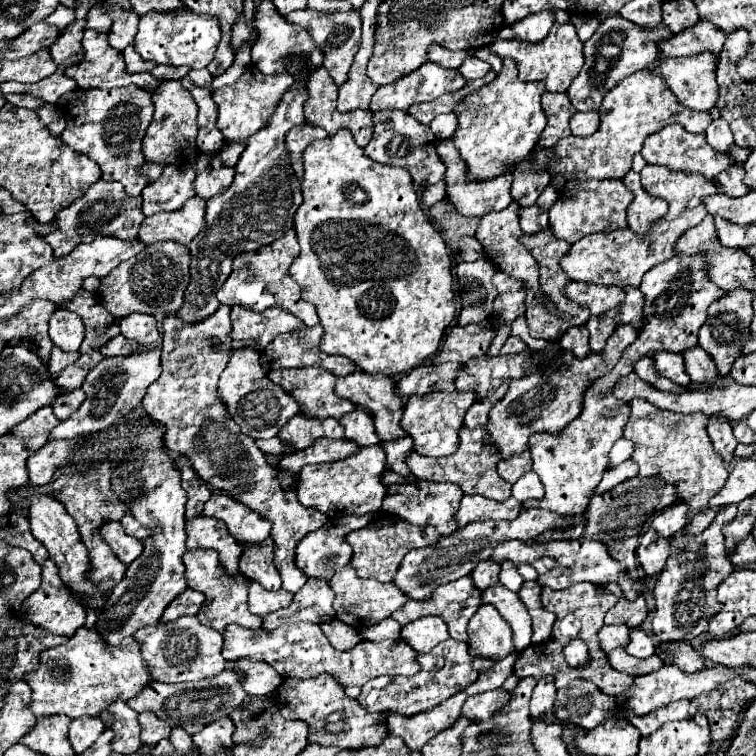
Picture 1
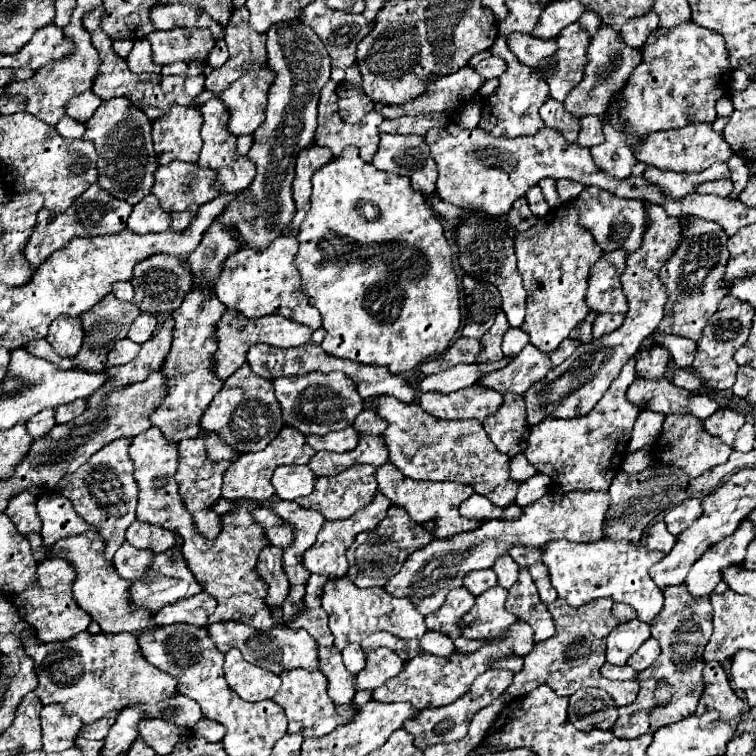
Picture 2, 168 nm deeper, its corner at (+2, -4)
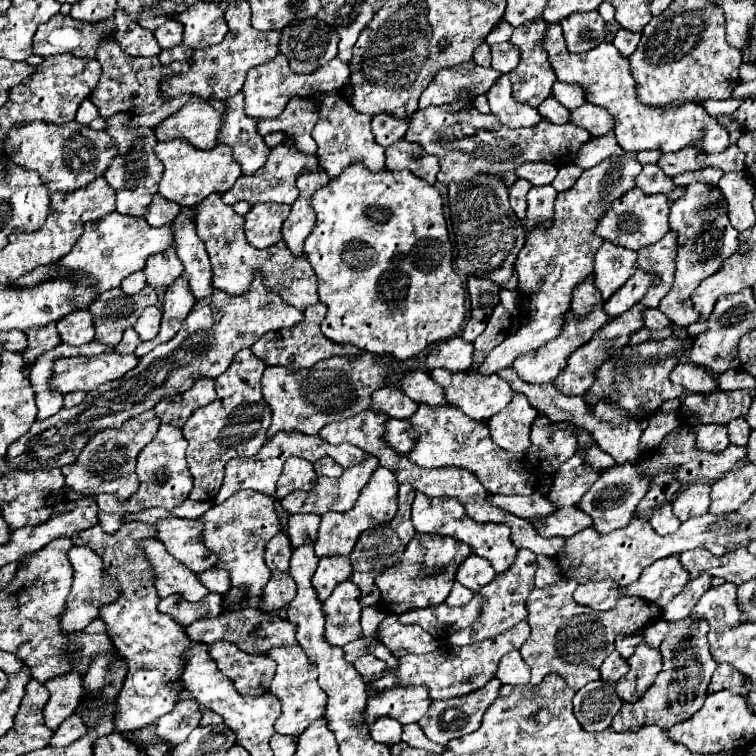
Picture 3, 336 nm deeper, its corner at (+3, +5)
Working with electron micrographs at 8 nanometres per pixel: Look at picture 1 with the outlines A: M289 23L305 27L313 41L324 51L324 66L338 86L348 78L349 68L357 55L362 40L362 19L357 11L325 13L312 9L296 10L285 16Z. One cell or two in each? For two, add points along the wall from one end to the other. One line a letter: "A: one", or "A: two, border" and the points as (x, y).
A: one

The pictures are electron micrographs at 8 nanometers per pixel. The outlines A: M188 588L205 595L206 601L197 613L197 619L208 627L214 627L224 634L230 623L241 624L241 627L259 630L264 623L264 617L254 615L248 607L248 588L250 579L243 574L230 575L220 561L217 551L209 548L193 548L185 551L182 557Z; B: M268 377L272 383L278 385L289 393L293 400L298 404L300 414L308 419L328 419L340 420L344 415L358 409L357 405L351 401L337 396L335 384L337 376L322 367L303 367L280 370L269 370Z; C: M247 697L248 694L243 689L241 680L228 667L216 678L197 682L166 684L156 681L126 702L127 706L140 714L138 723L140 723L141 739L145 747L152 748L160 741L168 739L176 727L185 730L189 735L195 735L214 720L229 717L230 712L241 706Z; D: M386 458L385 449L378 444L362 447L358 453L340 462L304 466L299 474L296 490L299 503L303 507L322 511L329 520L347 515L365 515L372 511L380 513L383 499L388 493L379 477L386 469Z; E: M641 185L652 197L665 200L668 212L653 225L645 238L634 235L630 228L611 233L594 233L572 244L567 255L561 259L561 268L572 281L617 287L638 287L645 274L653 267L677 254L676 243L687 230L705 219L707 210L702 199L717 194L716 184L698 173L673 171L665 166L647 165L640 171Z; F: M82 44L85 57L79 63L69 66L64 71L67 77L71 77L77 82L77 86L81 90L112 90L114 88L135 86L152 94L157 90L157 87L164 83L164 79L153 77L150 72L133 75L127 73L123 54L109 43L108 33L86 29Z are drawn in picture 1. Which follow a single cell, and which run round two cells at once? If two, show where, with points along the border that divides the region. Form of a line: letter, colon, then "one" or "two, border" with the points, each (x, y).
A: one
B: one
C: two, border (139, 713), (150, 710), (173, 728)
D: one
E: one
F: one

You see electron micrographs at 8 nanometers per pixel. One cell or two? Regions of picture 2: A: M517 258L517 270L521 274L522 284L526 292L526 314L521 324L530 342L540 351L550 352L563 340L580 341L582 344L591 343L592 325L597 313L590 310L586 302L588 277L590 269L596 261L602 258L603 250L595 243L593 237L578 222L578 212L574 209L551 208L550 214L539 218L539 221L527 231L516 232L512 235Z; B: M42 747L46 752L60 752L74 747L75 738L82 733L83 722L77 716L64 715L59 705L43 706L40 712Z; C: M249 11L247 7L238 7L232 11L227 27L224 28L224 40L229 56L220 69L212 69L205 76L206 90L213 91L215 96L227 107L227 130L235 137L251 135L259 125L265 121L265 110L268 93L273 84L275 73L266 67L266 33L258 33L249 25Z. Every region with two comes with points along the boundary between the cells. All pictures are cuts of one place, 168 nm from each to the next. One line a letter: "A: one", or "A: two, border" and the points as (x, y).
A: two, border (590, 310), (568, 335), (569, 337)
B: one
C: two, border (265, 66), (256, 67), (245, 72), (217, 95)

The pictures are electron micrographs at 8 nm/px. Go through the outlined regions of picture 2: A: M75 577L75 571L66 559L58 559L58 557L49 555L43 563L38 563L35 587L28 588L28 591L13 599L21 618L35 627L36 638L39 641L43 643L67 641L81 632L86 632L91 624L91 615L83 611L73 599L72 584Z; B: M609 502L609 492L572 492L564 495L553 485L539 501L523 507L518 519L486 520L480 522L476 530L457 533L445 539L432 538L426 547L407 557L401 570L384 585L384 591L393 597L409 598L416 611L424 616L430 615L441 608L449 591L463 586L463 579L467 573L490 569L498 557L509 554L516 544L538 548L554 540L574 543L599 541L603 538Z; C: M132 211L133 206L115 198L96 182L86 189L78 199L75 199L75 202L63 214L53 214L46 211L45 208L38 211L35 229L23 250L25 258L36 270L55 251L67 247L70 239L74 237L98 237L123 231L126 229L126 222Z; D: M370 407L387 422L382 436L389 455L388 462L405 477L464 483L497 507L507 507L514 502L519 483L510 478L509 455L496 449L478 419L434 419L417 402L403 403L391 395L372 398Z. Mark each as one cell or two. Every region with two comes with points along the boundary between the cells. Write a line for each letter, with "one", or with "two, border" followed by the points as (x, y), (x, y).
A: one
B: one
C: one
D: one

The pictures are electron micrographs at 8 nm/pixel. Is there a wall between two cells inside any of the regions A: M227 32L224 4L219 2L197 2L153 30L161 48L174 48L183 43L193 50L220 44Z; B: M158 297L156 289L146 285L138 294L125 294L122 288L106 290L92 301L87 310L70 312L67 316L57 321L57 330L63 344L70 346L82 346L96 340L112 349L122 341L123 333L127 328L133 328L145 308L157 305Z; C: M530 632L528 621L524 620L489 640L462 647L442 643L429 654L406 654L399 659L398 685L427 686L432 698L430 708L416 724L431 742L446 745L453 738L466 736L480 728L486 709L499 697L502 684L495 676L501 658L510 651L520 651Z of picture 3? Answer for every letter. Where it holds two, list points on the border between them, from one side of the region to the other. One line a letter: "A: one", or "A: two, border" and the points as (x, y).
A: two, border (172, 18), (181, 24), (183, 42)
B: two, border (88, 308), (93, 317), (94, 339)
C: two, border (494, 677), (480, 689), (475, 689), (463, 696), (432, 701)

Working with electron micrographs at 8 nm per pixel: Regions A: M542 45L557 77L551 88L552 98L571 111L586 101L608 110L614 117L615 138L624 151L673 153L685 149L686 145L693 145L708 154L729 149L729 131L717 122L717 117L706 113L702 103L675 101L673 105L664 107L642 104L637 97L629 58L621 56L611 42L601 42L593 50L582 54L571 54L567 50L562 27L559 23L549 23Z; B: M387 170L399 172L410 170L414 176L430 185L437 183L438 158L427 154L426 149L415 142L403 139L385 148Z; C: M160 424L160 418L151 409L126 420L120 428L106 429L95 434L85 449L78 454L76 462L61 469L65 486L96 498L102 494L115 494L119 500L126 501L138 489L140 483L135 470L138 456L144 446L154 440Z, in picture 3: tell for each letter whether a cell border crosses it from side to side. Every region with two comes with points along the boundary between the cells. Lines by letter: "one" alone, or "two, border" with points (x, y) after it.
A: two, border (556, 79), (578, 85), (583, 90), (586, 100)
B: one
C: one

